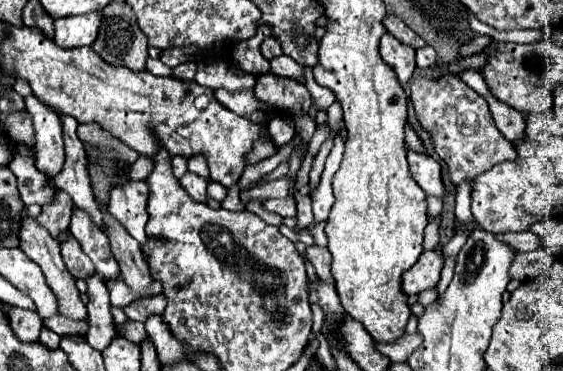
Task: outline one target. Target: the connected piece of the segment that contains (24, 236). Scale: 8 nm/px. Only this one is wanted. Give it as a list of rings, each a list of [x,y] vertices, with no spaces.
[[[23,217],[23,229],[21,229],[21,233],[19,233],[19,239],[21,239],[21,251],[31,259],[31,261],[35,261],[41,269],[43,269],[43,275],[45,275],[45,279],[47,279],[47,285],[53,289],[53,293],[57,295],[57,299],[59,299],[59,313],[61,315],[67,315],[67,317],[71,317],[71,319],[85,319],[87,317],[87,307],[85,307],[85,303],[79,299],[79,291],[77,291],[77,287],[75,287],[75,277],[67,271],[67,267],[65,267],[65,263],[63,263],[63,259],[61,259],[61,249],[59,249],[59,241],[57,239],[53,239],[49,233],[47,233],[47,229],[43,229],[43,227],[39,227],[39,223],[35,221],[35,219],[31,219],[31,217]]]

